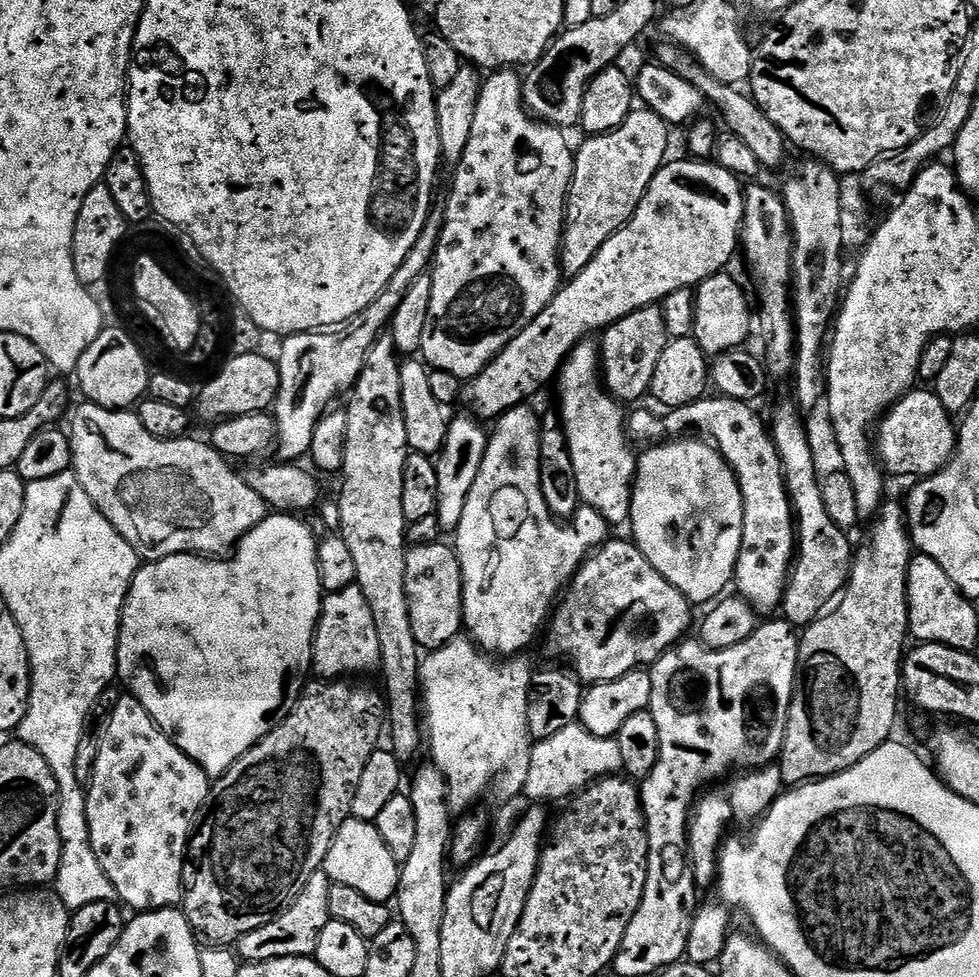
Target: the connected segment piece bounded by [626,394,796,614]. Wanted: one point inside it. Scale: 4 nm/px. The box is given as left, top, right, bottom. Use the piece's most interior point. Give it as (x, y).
(768, 548)

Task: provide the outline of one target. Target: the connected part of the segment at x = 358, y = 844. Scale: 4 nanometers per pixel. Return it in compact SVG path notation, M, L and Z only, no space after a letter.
M349 818L337 830L322 871L333 884L350 886L358 890L358 894L366 894L366 898L388 902L395 897L400 884L400 869L401 865L396 863L394 854L390 854L386 842L382 842L382 834L378 834L375 823Z

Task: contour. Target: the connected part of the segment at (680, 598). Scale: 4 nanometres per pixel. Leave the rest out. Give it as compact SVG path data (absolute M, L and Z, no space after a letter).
M609 538L589 555L588 559L580 565L580 569L577 570L575 576L568 581L558 603L555 605L554 611L551 613L550 623L546 628L546 636L548 632L548 644L554 651L565 652L568 655L569 661L567 660L567 663L573 673L579 676L585 685L605 684L611 680L622 678L631 672L643 669L645 666L655 664L663 652L668 651L669 648L675 648L677 644L685 639L686 633L684 631L692 624L692 612L694 612L693 605L689 604L682 594L682 590L670 586L670 582L666 582L666 578L662 578L662 574L658 574L658 570L654 570L654 566L650 566L648 559L641 554L640 549L636 547L631 539L615 540L615 538Z

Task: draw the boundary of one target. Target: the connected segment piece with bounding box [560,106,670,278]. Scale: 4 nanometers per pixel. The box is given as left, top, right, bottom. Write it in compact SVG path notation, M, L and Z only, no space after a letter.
M637 107L614 130L610 130L601 136L588 136L581 148L574 152L576 165L572 171L572 185L568 188L568 206L564 213L564 237L560 243L560 262L565 277L571 278L582 274L586 266L602 250L602 246L624 224L631 220L632 215L638 210L654 174L664 167L668 152L668 132L670 125L658 114L654 114L649 108Z

